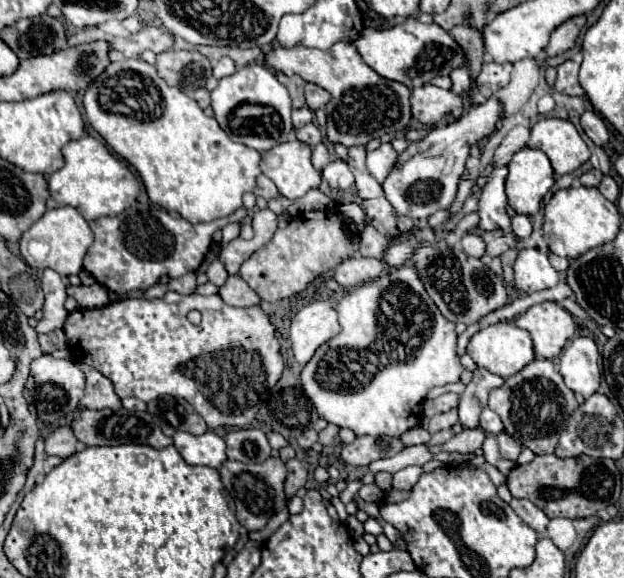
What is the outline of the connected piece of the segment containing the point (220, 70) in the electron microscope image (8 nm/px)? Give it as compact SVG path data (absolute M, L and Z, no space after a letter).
M223 57L223 59L213 67L213 75L215 75L217 79L227 77L227 75L231 75L231 73L235 73L235 63L233 63L233 59L229 59L229 57Z

